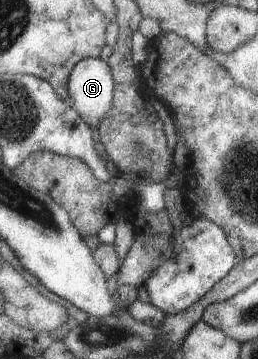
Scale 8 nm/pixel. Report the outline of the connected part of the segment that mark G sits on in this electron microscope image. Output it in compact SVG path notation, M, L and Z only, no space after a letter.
M100 58L82 59L70 75L68 102L93 129L98 129L101 120L111 111L115 86L108 61Z

